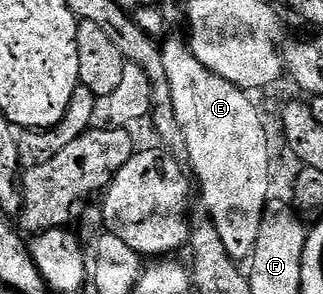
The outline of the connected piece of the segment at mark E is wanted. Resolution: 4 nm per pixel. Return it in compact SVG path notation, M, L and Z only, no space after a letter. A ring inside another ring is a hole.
M186 39L166 40L162 41L161 47L165 74L173 90L173 114L177 114L177 122L185 138L185 156L197 181L198 195L199 192L203 195L202 207L210 214L213 226L217 226L217 234L221 234L221 243L225 245L225 250L229 250L236 262L246 261L255 249L263 211L272 195L271 144L267 141L267 128L263 125L263 116L259 113L258 106L247 97L250 95L244 89L201 66Z

